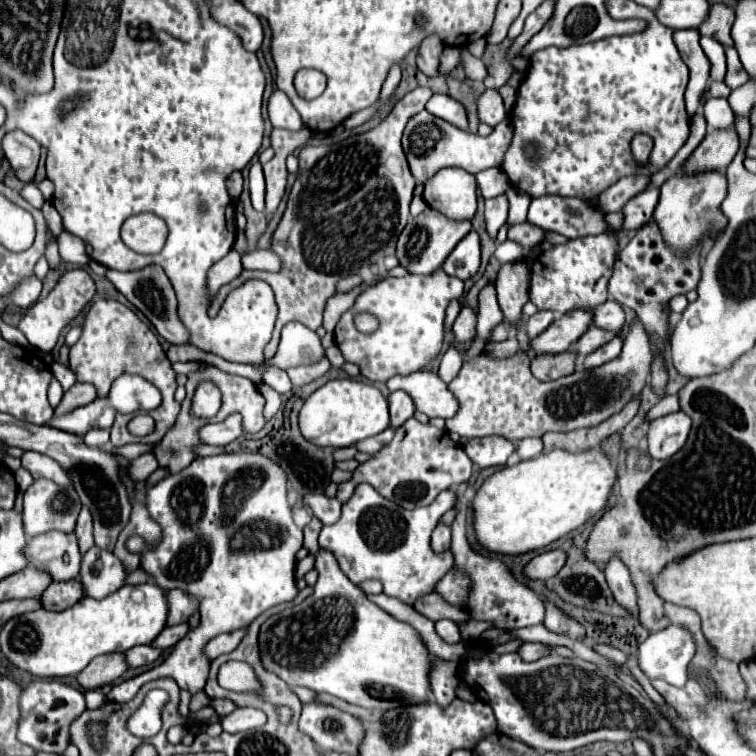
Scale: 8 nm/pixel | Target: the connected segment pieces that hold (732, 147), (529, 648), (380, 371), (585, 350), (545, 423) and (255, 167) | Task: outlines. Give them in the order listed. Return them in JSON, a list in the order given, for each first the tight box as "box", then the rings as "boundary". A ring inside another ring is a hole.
[{"box":[683,126,739,172],"boundary":[[[733,126],[723,130],[709,130],[697,150],[689,156],[683,170],[685,172],[703,172],[703,170],[721,170],[725,172],[733,156],[739,150],[739,136]]]},{"box":[517,642,551,662],"boundary":[[[523,642],[517,650],[517,654],[525,660],[525,662],[535,662],[539,660],[541,656],[547,656],[551,650],[549,646],[543,646],[543,644],[537,644],[537,642]]]},{"box":[335,270,463,382],"boundary":[[[435,270],[435,274],[409,274],[403,278],[385,278],[383,282],[365,288],[355,304],[341,316],[335,326],[335,344],[343,358],[357,364],[361,376],[371,382],[387,382],[393,376],[407,376],[423,370],[439,352],[443,344],[445,308],[453,298],[463,296],[463,280]],[[367,312],[375,314],[379,328],[363,334],[355,328],[355,316]]]},{"box":[575,326,615,356],"boundary":[[[589,326],[587,332],[579,338],[579,342],[575,342],[575,352],[579,356],[587,356],[591,354],[593,350],[601,348],[603,344],[607,344],[615,334],[613,332],[607,332],[607,330],[601,330],[597,326]]]},{"box":[445,318,651,442],"boundary":[[[639,318],[631,320],[623,340],[623,350],[615,360],[597,366],[595,370],[579,368],[573,374],[563,376],[555,382],[539,382],[531,374],[529,358],[523,352],[517,352],[515,356],[505,360],[495,360],[487,354],[479,354],[469,362],[463,362],[459,376],[449,384],[451,394],[459,402],[459,410],[453,418],[445,420],[445,428],[447,432],[457,432],[459,436],[465,438],[503,436],[511,442],[527,436],[543,436],[545,432],[569,432],[575,428],[591,428],[607,420],[609,416],[621,412],[627,402],[641,394],[641,390],[649,384],[649,378],[651,378],[651,338],[647,338],[647,332],[643,330],[643,326],[639,326]]]},{"box":[249,162,265,212],"boundary":[[[253,162],[249,168],[249,190],[251,190],[251,204],[257,212],[265,208],[265,178],[259,162]]]}]

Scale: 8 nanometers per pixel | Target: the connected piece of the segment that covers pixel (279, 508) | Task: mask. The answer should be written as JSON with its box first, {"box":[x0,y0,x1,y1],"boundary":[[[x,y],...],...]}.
{"box":[109,454,303,702],"boundary":[[[221,454],[197,458],[181,474],[167,476],[147,490],[145,506],[149,516],[161,526],[161,542],[145,546],[141,552],[141,568],[153,576],[157,586],[179,588],[199,602],[201,622],[189,630],[187,636],[175,644],[171,654],[149,672],[133,676],[109,692],[109,700],[127,702],[135,698],[139,688],[151,680],[171,676],[179,688],[189,690],[191,696],[203,690],[209,674],[209,658],[205,644],[221,632],[237,630],[251,624],[265,610],[291,602],[297,596],[295,584],[295,554],[303,546],[303,531],[295,526],[291,506],[287,504],[287,476],[269,458],[261,454]]]}

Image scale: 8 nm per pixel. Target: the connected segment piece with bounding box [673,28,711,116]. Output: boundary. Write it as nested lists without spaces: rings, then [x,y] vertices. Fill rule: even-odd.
[[[675,30],[673,32],[673,40],[679,48],[679,54],[683,58],[683,62],[687,64],[691,78],[685,90],[685,104],[687,104],[687,112],[689,116],[695,116],[697,108],[701,108],[699,96],[701,92],[707,90],[709,84],[709,60],[705,56],[705,52],[699,46],[699,32],[697,30]]]

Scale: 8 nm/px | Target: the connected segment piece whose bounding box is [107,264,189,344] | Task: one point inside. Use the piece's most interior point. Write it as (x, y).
(148, 289)

